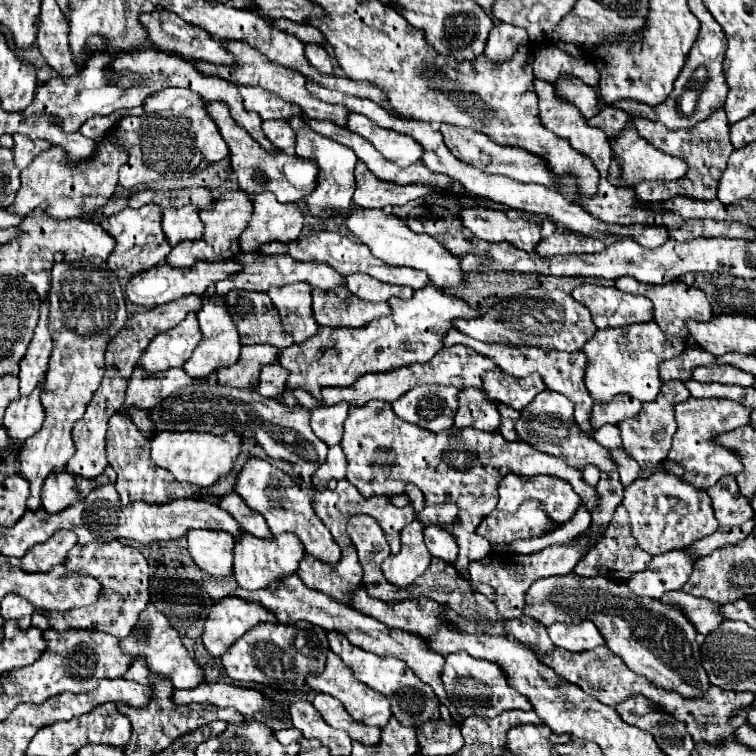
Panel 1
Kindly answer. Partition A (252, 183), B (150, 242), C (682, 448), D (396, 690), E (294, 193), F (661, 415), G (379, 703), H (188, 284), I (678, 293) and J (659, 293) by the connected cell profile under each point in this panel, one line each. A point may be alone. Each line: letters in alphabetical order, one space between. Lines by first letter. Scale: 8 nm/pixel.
A E
B
C
D
F
G
H
I J

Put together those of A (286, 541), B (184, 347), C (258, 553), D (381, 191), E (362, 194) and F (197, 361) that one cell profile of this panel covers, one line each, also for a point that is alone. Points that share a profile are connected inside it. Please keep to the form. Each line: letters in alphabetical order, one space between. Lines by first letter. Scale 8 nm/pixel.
A C
B
D E
F

